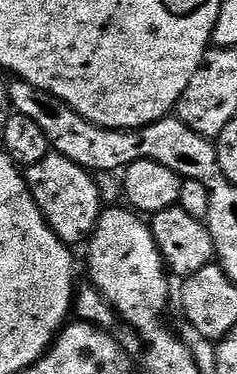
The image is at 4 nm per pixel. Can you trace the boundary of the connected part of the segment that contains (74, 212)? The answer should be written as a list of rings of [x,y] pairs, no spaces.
[[[51,153],[44,157],[44,161],[36,161],[36,165],[25,168],[24,178],[35,205],[45,217],[47,225],[54,230],[57,239],[67,245],[75,245],[81,239],[82,242],[89,240],[104,210],[102,195],[94,184],[95,176],[91,172],[68,161],[68,157]]]

